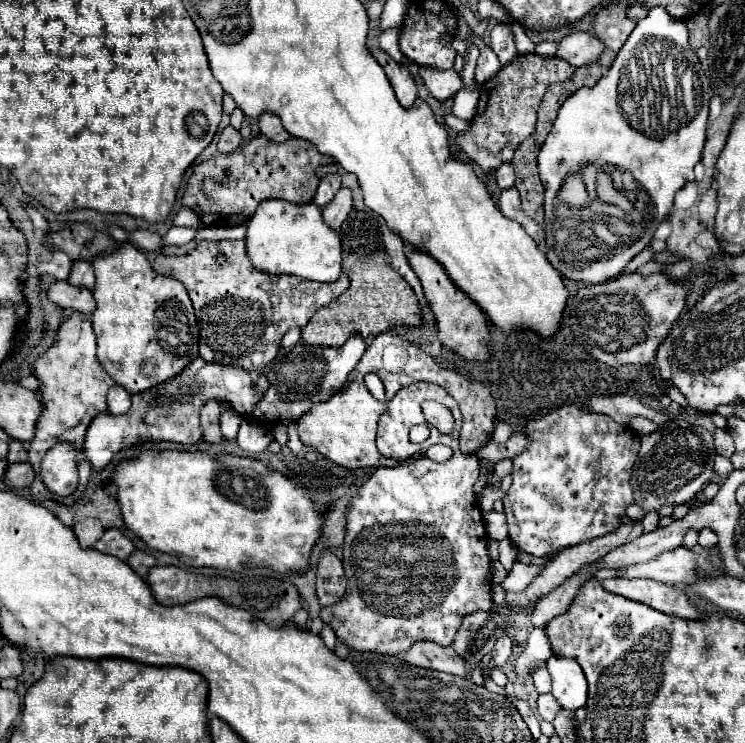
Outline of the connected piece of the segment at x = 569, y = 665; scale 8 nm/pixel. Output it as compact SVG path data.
M552 655L546 665L552 677L552 695L562 709L576 711L584 707L588 699L588 683L578 661Z

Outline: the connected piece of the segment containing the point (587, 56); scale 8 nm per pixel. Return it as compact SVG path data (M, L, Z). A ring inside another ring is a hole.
M572 33L560 41L556 57L568 61L572 67L596 63L604 51L604 43L590 33Z

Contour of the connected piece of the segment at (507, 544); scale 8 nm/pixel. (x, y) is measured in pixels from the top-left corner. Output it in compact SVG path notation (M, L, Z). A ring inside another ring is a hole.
M502 539L502 541L498 541L498 549L500 549L500 557L498 557L498 561L500 561L500 563L504 565L504 569L510 573L512 565L514 565L514 561L516 561L518 549L514 549L514 545L512 545L510 539Z

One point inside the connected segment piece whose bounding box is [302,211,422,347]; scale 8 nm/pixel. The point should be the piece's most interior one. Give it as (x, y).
(378, 299)

